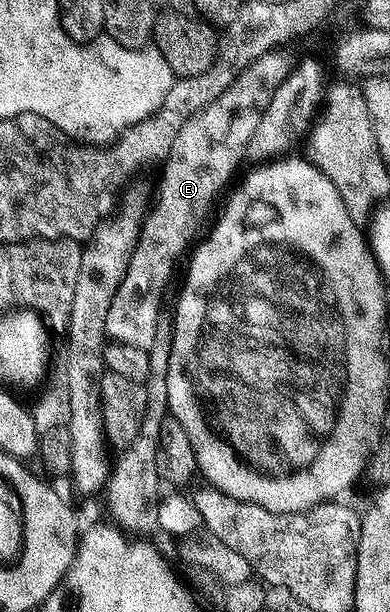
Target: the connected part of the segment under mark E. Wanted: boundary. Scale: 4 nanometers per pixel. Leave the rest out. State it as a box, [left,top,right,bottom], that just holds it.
[106,51,292,350]

